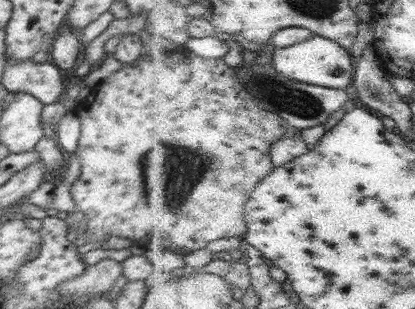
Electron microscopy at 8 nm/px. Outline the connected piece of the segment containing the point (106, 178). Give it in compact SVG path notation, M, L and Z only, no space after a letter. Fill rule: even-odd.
M149 43L148 49L144 51L143 55L140 56L135 62L123 62L123 68L113 72L110 76L103 79L98 85L91 91L91 93L80 103L77 104L75 108L75 114L79 118L81 129L80 137L78 139L78 145L75 147L76 154L79 155L79 160L81 163L81 174L75 180L73 184L70 185L69 191L72 195L72 199L76 204L78 210L83 212L84 218L87 220L87 242L93 243L94 241L105 242L109 237L126 237L132 244L133 249L140 250L145 253L149 253L154 257L165 257L171 262L180 262L184 256L193 253L197 250L202 250L209 247L211 241L217 241L221 238L230 238L237 236L244 236L249 233L249 225L246 216L246 205L250 201L251 195L254 194L255 189L259 187L259 183L263 181L267 176L269 176L272 171L276 168L274 157L272 152L274 150L274 145L278 141L281 141L283 137L287 136L292 132L293 127L288 119L285 119L282 115L275 113L274 111L267 110L259 103L259 99L255 95L251 95L249 91L245 88L243 82L240 81L235 67L227 65L224 58L209 59L203 57L195 51L191 50L186 46L168 46L164 44L151 44Z

